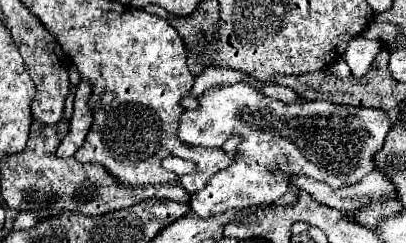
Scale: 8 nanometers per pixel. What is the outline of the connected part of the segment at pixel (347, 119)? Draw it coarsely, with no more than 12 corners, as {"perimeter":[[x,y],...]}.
{"perimeter":[[214,86],[176,136],[238,156],[200,218],[270,206],[290,176],[342,188],[374,172],[386,110],[284,104]]}

